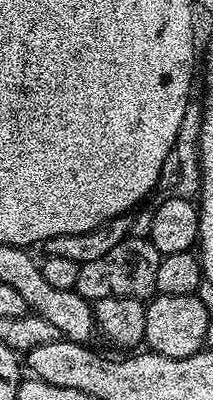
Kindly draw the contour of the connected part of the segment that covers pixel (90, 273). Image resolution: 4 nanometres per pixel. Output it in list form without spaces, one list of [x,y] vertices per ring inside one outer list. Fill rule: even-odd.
[[[128,235],[126,240],[117,242],[117,246],[113,246],[113,250],[108,250],[106,254],[101,254],[101,258],[93,258],[93,262],[80,264],[73,291],[88,302],[94,302],[101,298],[133,298],[144,302],[150,301],[156,295],[157,266],[161,257],[157,246],[153,246],[150,239],[143,237],[142,240],[141,237],[135,235]]]

